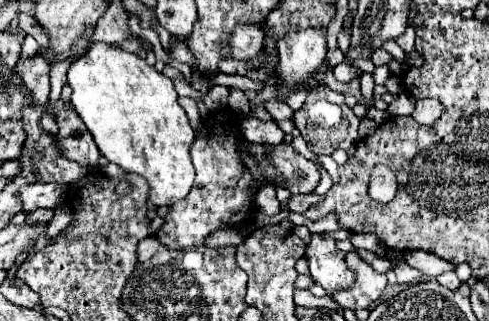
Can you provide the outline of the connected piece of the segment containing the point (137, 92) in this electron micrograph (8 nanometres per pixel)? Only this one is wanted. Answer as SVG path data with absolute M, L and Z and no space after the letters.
M94 43L82 65L72 67L72 77L67 78L72 88L70 105L94 135L100 153L130 173L142 175L150 185L150 201L160 205L172 205L186 197L194 183L194 167L190 163L190 147L194 143L194 131L188 125L184 109L178 105L178 93L172 79L150 67L140 55L128 53L112 43Z

